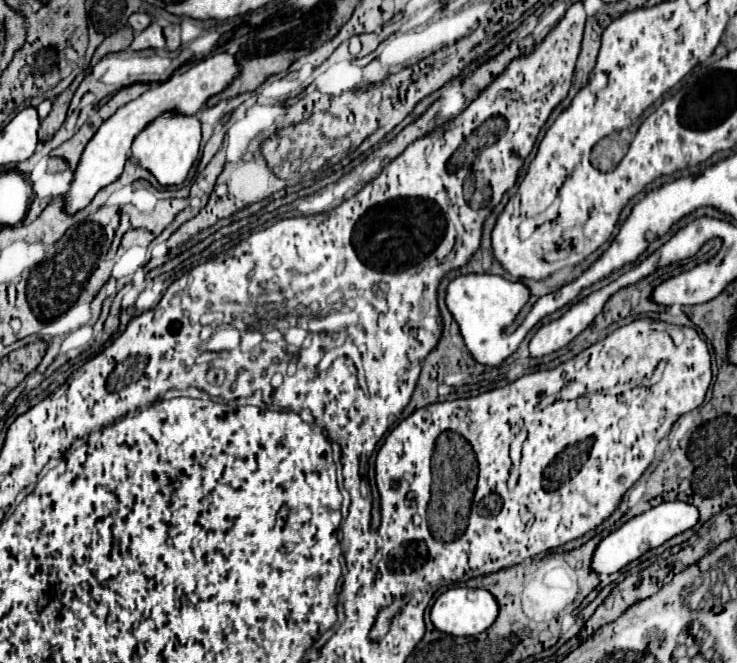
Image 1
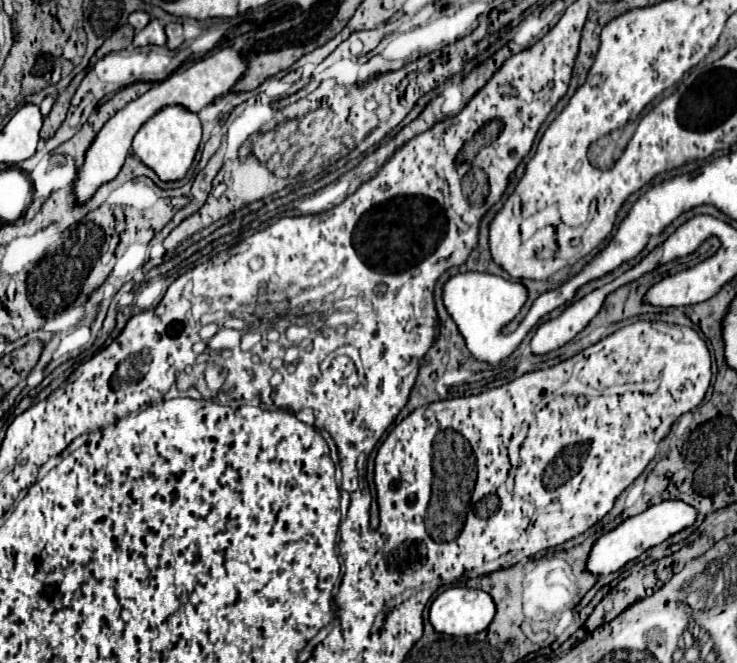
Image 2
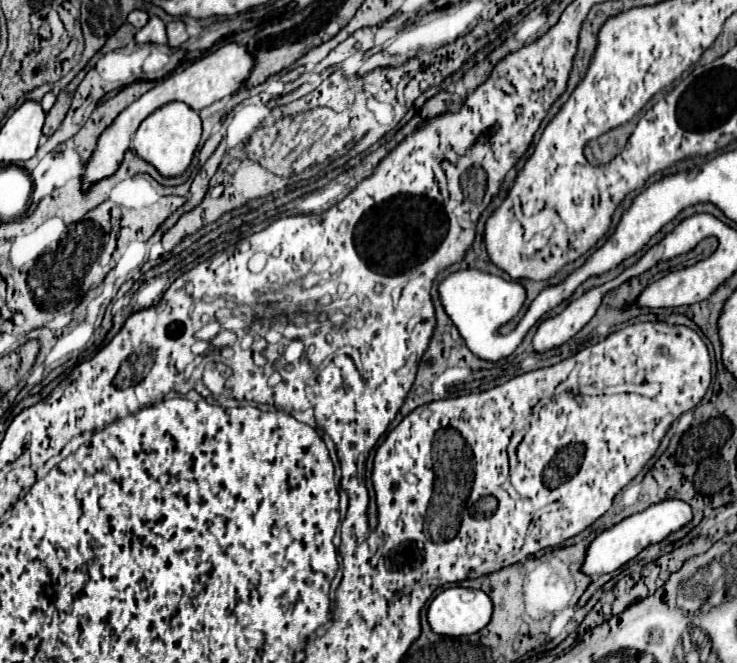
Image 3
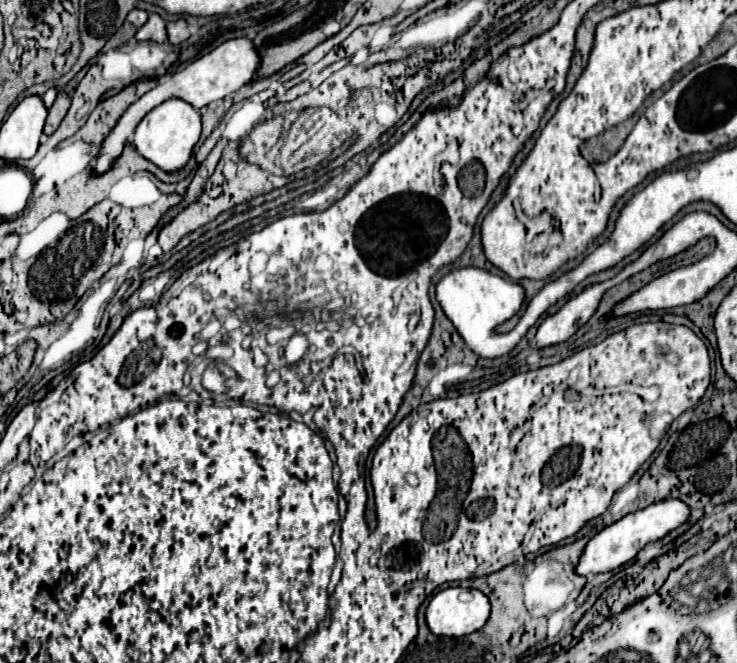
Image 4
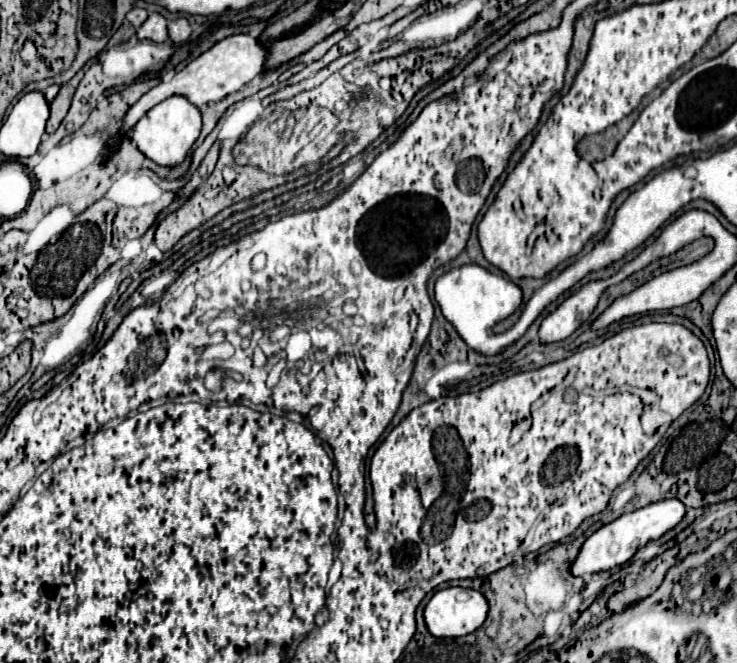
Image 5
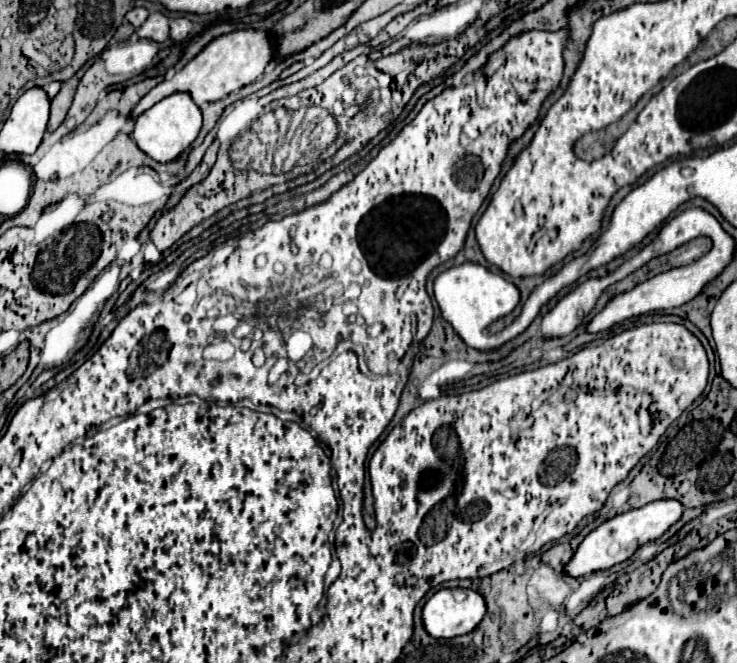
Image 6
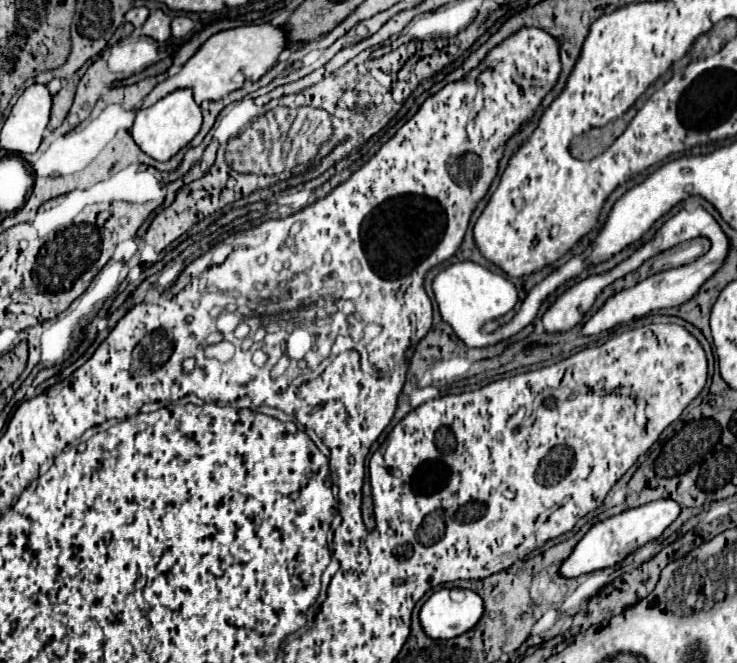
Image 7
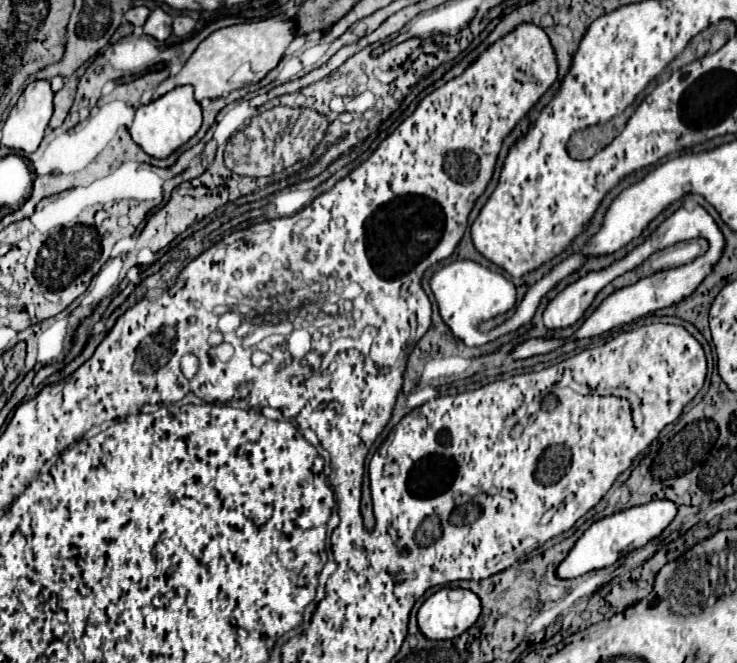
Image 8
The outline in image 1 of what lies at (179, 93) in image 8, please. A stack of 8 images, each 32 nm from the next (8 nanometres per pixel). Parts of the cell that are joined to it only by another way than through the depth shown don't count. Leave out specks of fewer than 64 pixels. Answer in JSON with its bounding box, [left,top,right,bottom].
[132,112,200,186]

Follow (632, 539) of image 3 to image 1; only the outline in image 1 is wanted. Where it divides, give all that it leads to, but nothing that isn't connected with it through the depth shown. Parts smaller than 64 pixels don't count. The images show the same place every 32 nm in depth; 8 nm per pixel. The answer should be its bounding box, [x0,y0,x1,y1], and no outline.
[592,500,698,576]

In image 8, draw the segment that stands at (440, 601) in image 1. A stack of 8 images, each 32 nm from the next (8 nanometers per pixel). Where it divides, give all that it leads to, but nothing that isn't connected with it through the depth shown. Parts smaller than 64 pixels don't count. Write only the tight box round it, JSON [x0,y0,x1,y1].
[418,588,480,640]

